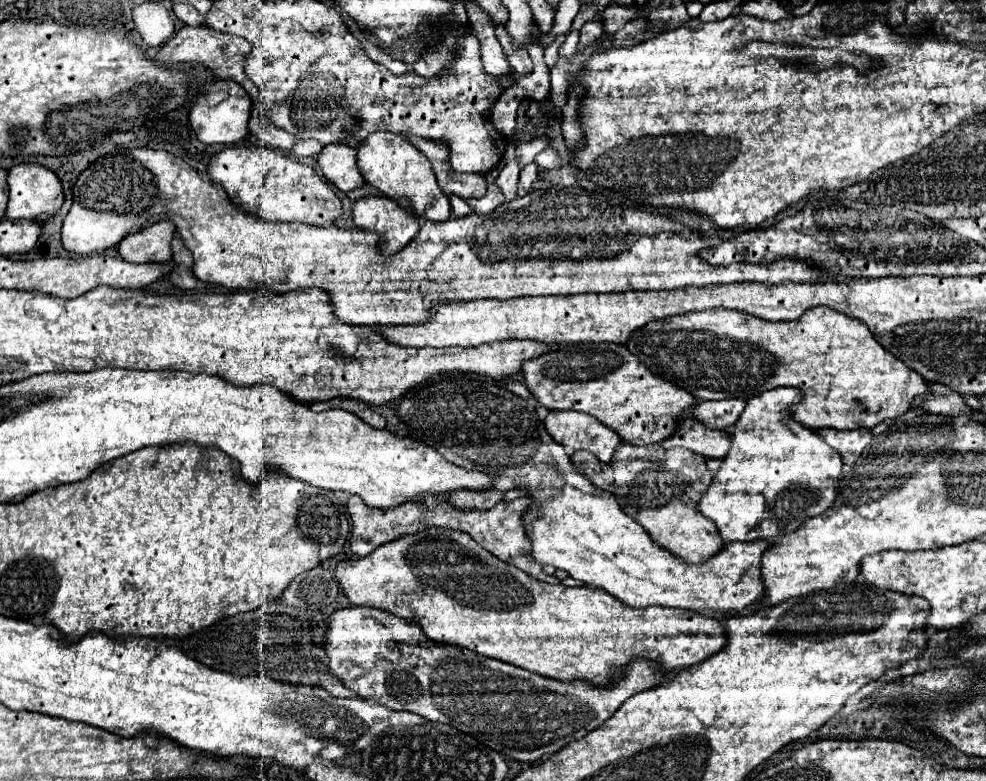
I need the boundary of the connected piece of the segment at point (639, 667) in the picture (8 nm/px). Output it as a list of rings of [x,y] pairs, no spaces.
[[[349,607],[335,611],[329,617],[327,657],[331,673],[339,681],[343,681],[345,687],[353,689],[359,697],[375,701],[375,695],[379,693],[379,701],[383,701],[385,707],[397,711],[411,711],[429,721],[453,725],[461,733],[475,737],[481,745],[491,747],[493,751],[499,751],[503,757],[515,761],[537,761],[543,755],[557,753],[567,743],[577,741],[583,735],[601,727],[631,695],[655,687],[665,677],[659,665],[639,659],[627,667],[623,681],[617,681],[607,689],[595,687],[587,681],[561,683],[503,663],[499,659],[479,655],[469,649],[437,645],[417,627],[417,623],[373,607]]]

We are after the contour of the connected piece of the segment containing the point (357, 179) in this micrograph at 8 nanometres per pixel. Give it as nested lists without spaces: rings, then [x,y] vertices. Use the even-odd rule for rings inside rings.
[[[329,143],[317,155],[317,163],[329,183],[343,193],[361,187],[365,181],[355,165],[355,149],[345,143]]]

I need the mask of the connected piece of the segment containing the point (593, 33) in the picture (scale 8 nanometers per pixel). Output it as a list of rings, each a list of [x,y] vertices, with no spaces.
[[[595,17],[595,21],[585,23],[579,29],[579,45],[577,45],[577,51],[583,53],[587,47],[591,47],[595,41],[599,41],[601,35],[603,35],[603,31],[601,31],[601,19]]]

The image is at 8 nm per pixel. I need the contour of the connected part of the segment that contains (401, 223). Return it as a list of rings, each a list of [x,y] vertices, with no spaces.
[[[371,195],[355,201],[353,221],[361,229],[377,233],[381,237],[381,253],[387,255],[403,249],[421,227],[417,215],[385,195]]]

